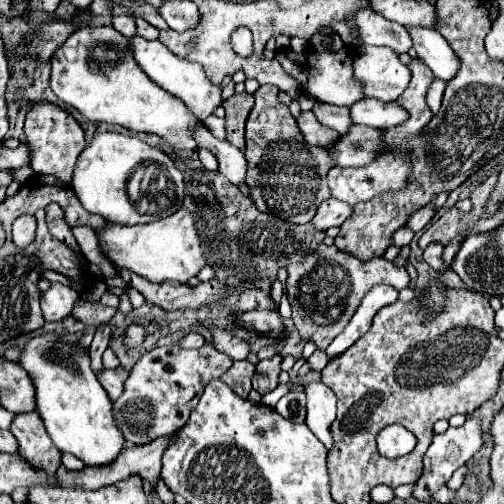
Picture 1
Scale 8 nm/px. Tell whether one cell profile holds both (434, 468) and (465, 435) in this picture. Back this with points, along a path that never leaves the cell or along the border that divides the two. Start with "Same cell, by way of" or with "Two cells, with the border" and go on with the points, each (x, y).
Same cell, by way of (440, 444)

